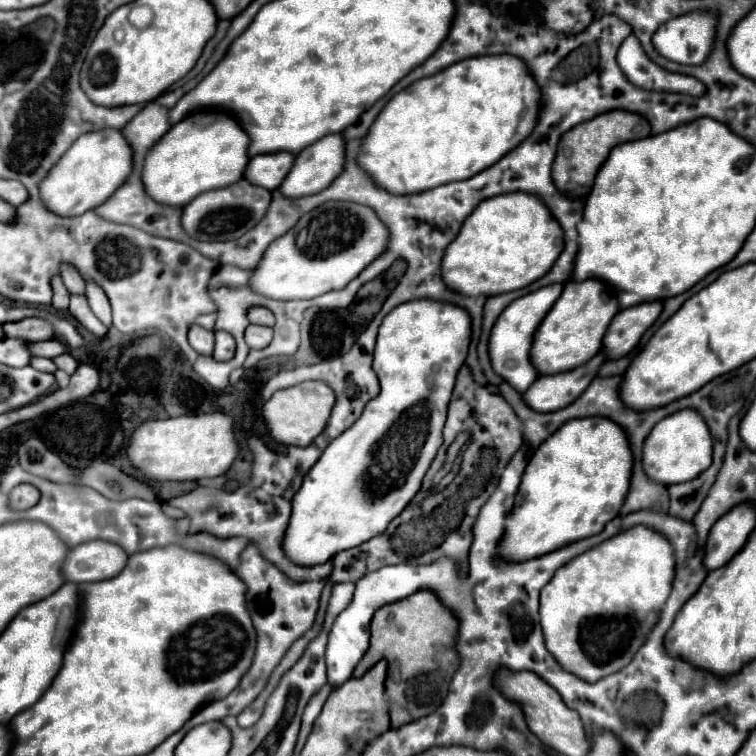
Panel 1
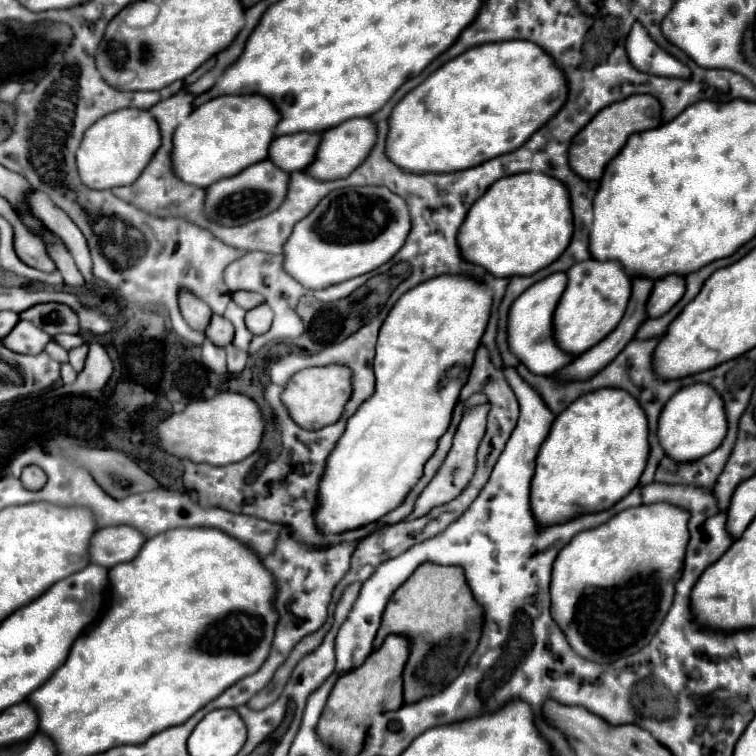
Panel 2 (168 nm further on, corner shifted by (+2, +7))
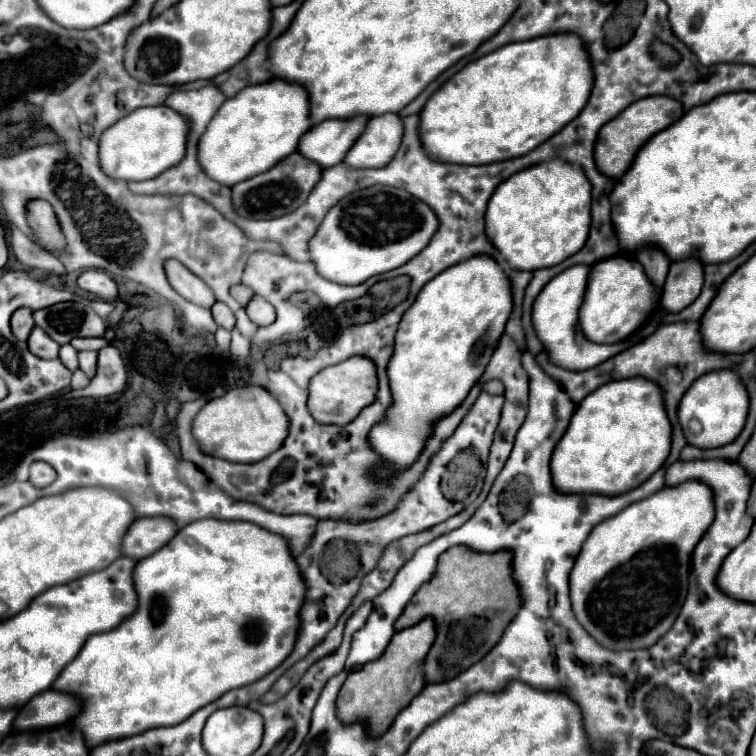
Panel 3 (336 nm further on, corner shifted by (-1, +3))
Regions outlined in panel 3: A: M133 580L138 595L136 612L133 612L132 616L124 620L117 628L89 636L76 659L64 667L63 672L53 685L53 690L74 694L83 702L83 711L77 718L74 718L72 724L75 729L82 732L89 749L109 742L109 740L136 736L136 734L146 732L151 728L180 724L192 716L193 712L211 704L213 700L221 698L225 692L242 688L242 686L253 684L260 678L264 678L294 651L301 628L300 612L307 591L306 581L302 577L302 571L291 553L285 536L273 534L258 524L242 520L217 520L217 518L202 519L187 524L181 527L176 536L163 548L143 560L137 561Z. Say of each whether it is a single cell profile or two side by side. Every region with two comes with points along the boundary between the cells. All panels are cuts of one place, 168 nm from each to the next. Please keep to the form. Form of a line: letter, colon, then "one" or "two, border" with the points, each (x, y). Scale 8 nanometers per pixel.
A: one

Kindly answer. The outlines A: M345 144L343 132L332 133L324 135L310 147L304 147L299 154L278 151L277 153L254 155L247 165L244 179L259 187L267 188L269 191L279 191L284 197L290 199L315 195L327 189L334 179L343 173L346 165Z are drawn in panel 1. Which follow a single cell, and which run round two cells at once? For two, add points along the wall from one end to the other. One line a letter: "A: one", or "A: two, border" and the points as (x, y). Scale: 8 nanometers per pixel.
A: two, border (296, 154), (292, 167), (277, 188), (278, 190)

